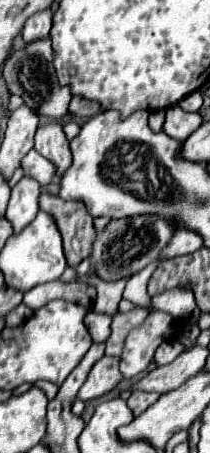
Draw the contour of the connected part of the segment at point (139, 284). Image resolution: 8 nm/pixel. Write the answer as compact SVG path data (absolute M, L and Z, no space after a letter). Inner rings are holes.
M156 259L141 270L141 272L133 275L126 283L123 298L129 300L134 305L146 307L148 310L151 310L151 298L147 292L147 285L151 275L161 262L163 262L162 259Z

